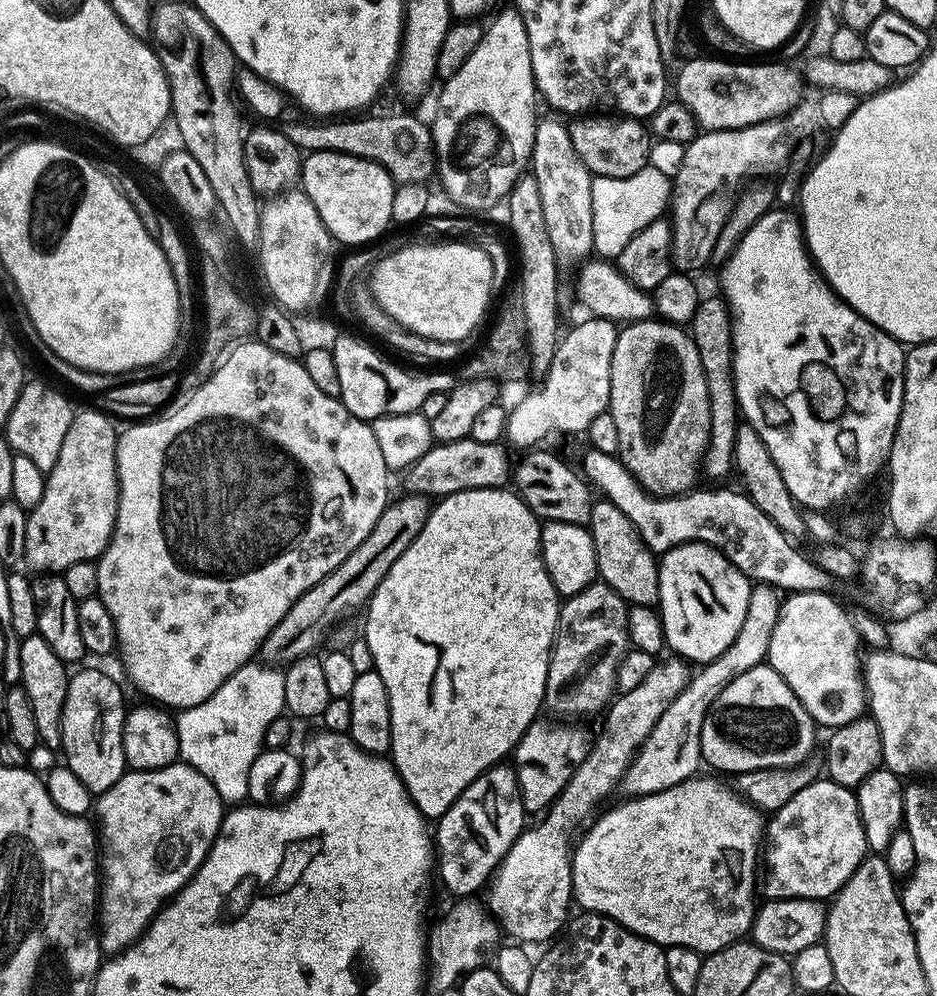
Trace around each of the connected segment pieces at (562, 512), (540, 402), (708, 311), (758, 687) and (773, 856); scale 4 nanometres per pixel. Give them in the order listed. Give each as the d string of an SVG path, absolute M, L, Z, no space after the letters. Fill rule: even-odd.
M528 450L517 464L514 464L514 485L524 504L541 521L570 522L587 525L594 503L594 492L579 471L576 472L564 460L559 460L552 452Z
M586 318L581 324L576 324L568 333L565 331L559 337L556 353L550 362L548 371L543 377L544 385L537 392L532 392L508 417L508 432L520 440L529 440L529 445L536 446L543 436L551 432L580 432L587 433L588 427L600 414L608 411L610 402L610 362L614 358L617 325L611 320Z
M705 295L701 299L698 310L694 310L694 318L690 325L690 335L694 346L698 350L698 358L702 358L702 370L706 374L706 390L710 394L710 438L708 447L704 450L702 459L702 472L709 476L709 481L720 482L723 476L733 475L735 462L735 436L738 423L742 415L736 403L736 379L732 373L732 309L728 301L719 295Z
M767 663L738 674L718 694L702 722L700 755L703 763L720 772L794 768L805 763L816 744L818 725L798 702L794 690Z
M827 778L813 780L805 788L798 790L798 794L794 794L794 798L790 798L790 802L786 802L786 806L782 806L778 811L771 813L769 820L772 821L769 824L767 821L766 831L762 836L762 896L764 900L802 898L803 900L819 900L821 902L831 901L836 891L850 878L850 874L854 874L857 866L869 855L870 849L866 842L866 834L862 830L862 818L858 814L858 802L856 801L855 791L833 780Z

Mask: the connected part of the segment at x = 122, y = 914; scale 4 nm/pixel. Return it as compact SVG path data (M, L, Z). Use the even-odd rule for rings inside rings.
M177 762L158 770L146 770L145 772L125 771L124 776L118 778L118 782L114 782L114 786L110 786L110 790L99 793L95 797L94 817L96 816L97 821L95 820L95 823L98 825L98 876L102 881L98 888L98 935L101 953L119 954L125 948L137 943L140 937L148 931L148 925L155 919L160 909L169 900L173 899L176 893L184 889L184 885L191 880L192 875L197 872L202 866L202 862L208 857L208 851L212 849L214 842L218 838L225 815L226 805L224 799L220 797L218 790L214 790L210 778L206 778L206 774L198 774L198 770L194 770L190 765L183 762Z

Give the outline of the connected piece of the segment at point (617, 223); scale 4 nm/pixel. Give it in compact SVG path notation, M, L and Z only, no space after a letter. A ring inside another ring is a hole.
M649 166L638 170L638 174L630 174L630 178L592 177L592 209L594 210L594 242L595 255L600 258L615 258L638 234L638 230L646 230L650 222L661 219L669 211L674 184L660 168Z

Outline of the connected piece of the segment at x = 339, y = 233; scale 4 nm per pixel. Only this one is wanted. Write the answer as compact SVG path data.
M309 152L300 165L299 183L310 202L314 202L318 218L322 218L333 241L341 245L371 245L379 241L392 224L390 206L394 202L396 184L390 173L373 161L344 153Z

